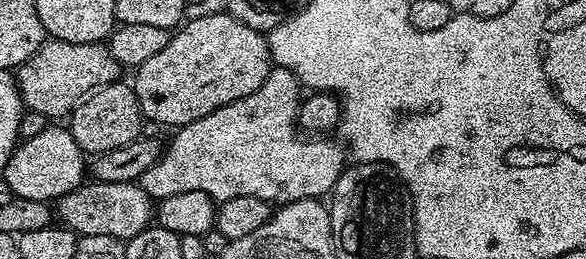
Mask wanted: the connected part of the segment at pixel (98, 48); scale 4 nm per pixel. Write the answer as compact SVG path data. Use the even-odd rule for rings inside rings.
M48 38L37 49L37 53L29 57L29 61L17 68L19 96L23 98L26 110L48 117L67 117L98 87L116 82L120 78L119 74L120 65L109 53L106 42L70 43Z

